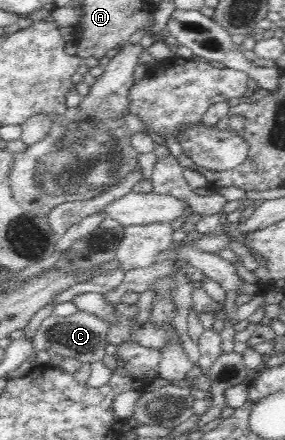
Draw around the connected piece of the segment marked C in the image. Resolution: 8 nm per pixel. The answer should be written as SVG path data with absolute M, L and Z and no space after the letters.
M76 312L70 317L56 315L48 316L33 335L34 348L36 351L44 350L48 345L60 356L75 358L81 363L96 362L102 360L105 351L104 346L108 344L107 333L109 325L102 319L88 312Z

